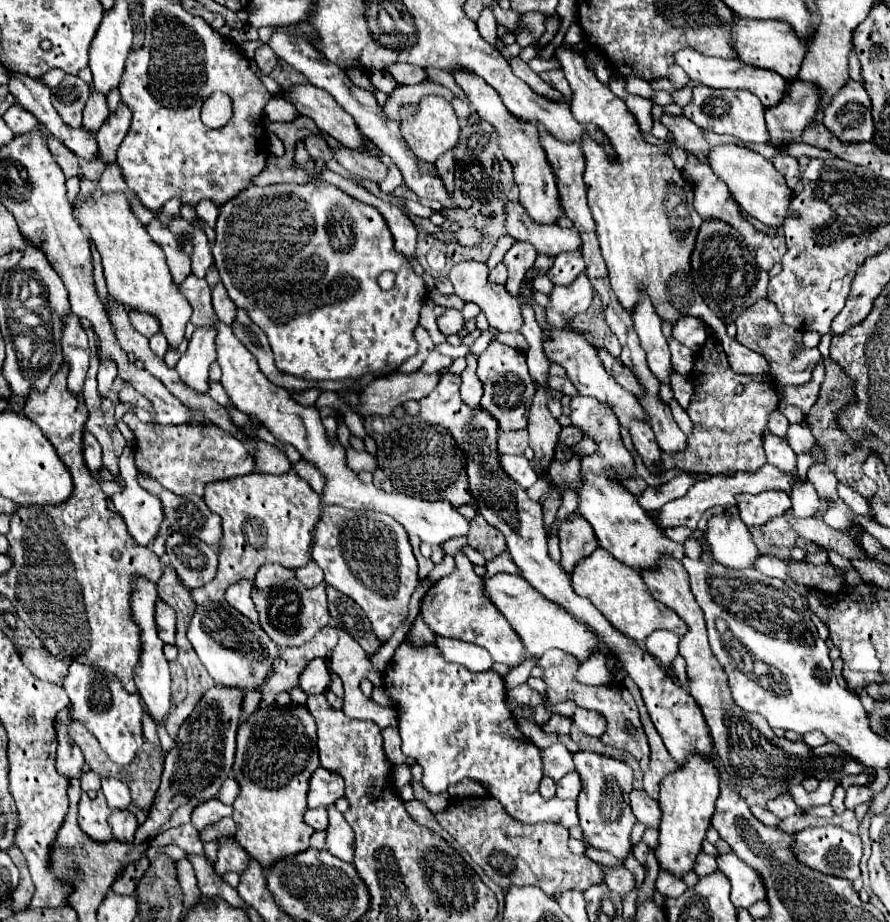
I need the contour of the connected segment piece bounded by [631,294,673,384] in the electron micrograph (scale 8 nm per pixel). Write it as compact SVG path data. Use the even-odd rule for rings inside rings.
M643 294L643 298L639 298L639 302L635 304L635 310L631 312L631 318L633 318L635 332L641 340L641 346L647 352L647 362L649 362L653 374L659 378L659 382L669 384L669 376L673 370L671 354L669 354L667 340L661 332L661 320L659 320L651 300L647 298L647 294Z

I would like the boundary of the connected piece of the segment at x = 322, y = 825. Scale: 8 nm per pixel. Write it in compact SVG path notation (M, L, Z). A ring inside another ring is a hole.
M313 808L313 810L307 810L305 812L305 818L307 818L307 826L311 826L313 830L327 830L327 810L325 808Z

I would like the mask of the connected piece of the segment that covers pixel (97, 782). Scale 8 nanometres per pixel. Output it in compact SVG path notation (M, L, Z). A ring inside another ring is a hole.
M85 772L81 774L81 790L83 792L97 792L101 788L101 778L95 772Z

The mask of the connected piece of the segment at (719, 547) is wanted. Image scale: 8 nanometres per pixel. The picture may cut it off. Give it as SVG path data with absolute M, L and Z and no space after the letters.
M727 510L713 512L709 516L707 540L713 558L735 570L751 568L753 560L759 556L747 526L739 520L739 516L727 518Z

